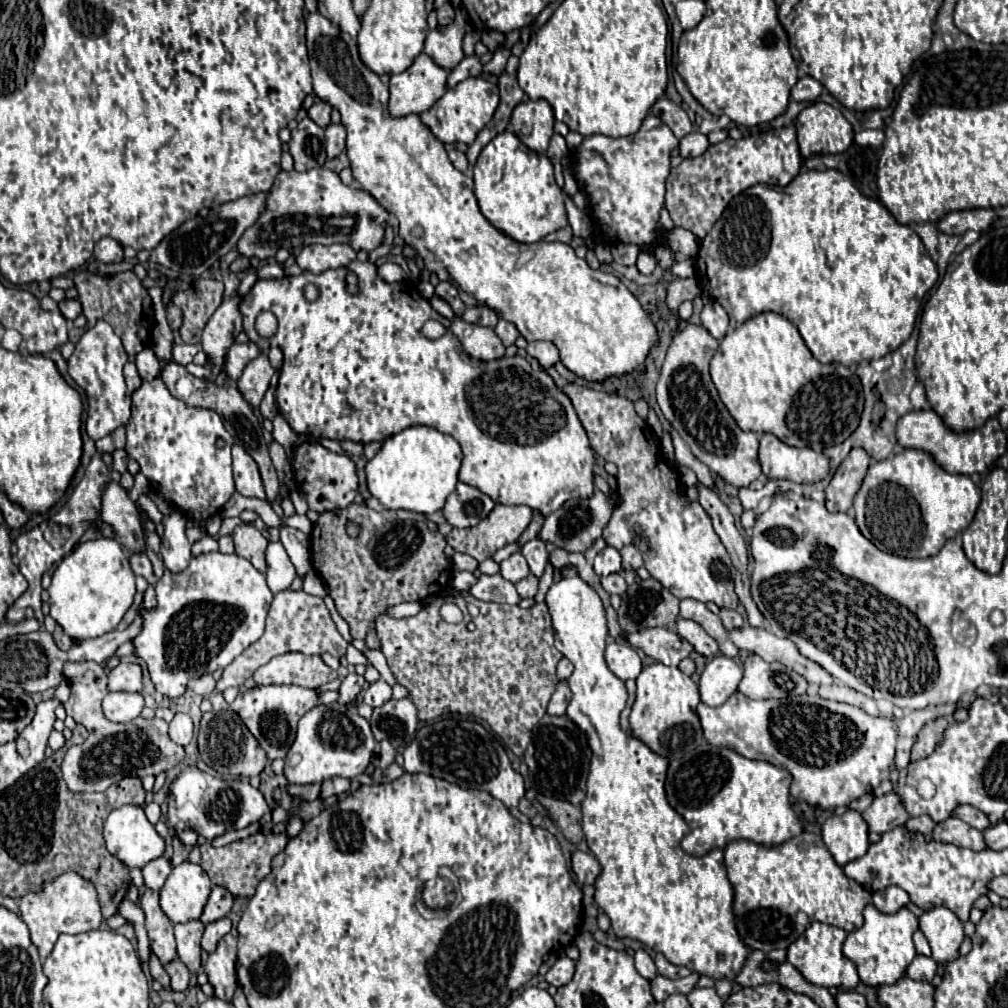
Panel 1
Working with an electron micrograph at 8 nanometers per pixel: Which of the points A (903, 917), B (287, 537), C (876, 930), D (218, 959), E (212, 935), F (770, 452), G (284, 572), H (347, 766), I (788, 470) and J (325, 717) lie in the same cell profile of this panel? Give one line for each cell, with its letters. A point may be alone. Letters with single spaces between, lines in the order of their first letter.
A C
B
D
E
F I
G
H J

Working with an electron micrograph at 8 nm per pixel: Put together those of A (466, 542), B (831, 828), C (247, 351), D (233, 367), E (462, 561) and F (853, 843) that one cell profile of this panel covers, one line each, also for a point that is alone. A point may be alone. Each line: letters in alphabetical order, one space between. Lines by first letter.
A
B F
C D
E

